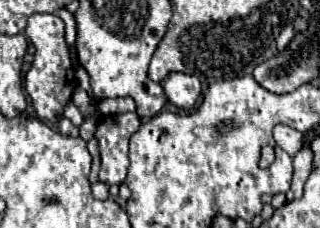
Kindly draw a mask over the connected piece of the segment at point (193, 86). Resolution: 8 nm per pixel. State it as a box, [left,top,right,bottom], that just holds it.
[162,71,200,109]

